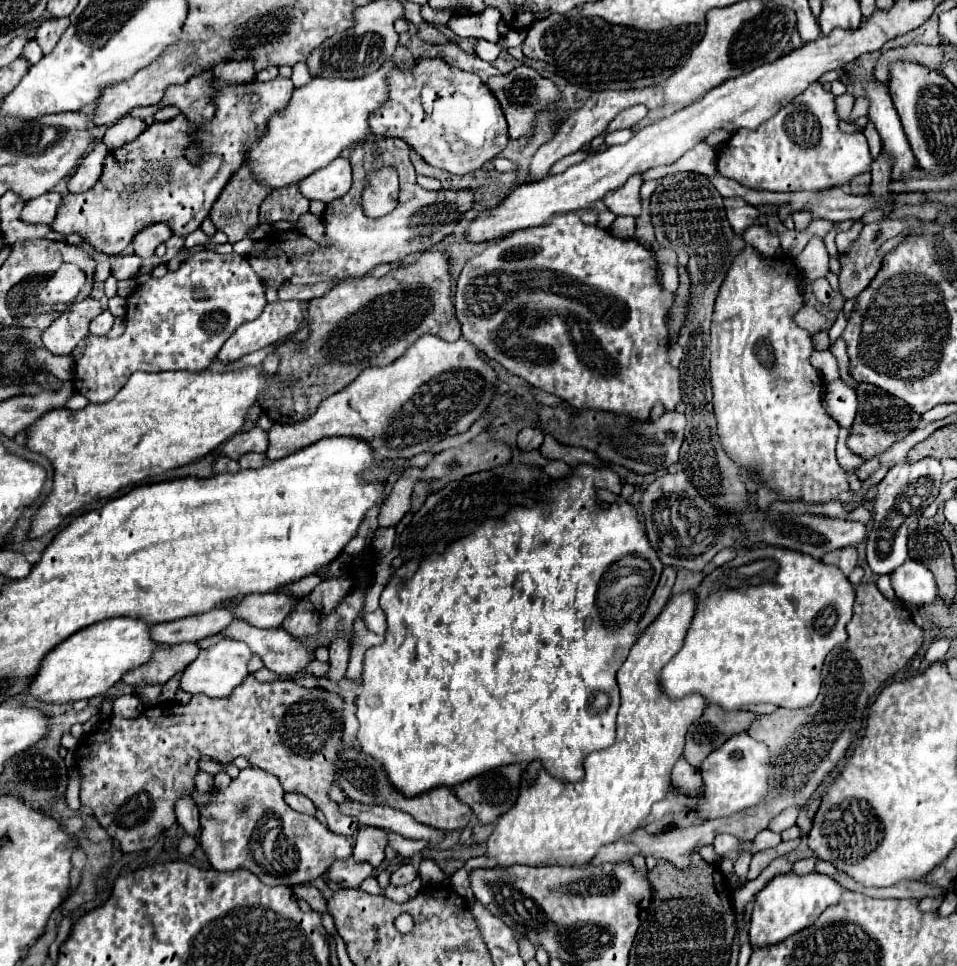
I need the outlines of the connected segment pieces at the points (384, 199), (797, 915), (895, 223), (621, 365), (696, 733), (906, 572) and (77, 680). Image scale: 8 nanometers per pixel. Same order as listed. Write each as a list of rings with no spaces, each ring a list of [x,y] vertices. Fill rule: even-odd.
[[[382,166],[366,178],[362,192],[362,210],[366,216],[378,218],[394,210],[398,202],[398,174],[394,166]]]
[[[796,872],[776,874],[756,896],[754,896],[754,908],[750,916],[750,944],[754,948],[778,944],[784,938],[788,938],[794,932],[800,932],[804,926],[810,926],[828,906],[838,904],[844,888],[832,880],[830,876],[810,872],[804,876],[798,876]]]
[[[890,218],[864,226],[862,234],[852,242],[852,248],[840,256],[842,270],[838,280],[840,294],[846,300],[856,298],[868,286],[868,282],[880,270],[880,244],[898,236],[902,230],[906,230],[906,222]]]
[[[564,214],[564,216],[554,216],[542,226],[536,228],[526,228],[518,230],[510,236],[500,238],[498,242],[490,244],[484,252],[472,256],[456,284],[456,296],[454,296],[454,308],[456,308],[456,318],[460,320],[462,326],[462,336],[472,342],[482,354],[486,354],[490,360],[496,360],[502,364],[508,372],[524,378],[528,384],[534,388],[546,390],[562,400],[566,400],[574,408],[596,408],[596,410],[610,410],[616,414],[628,414],[636,420],[648,420],[648,414],[654,406],[654,402],[662,402],[666,410],[674,410],[676,404],[680,402],[680,374],[676,368],[670,366],[668,362],[668,310],[672,306],[674,294],[664,290],[662,284],[658,282],[658,266],[650,250],[640,246],[634,240],[622,240],[612,236],[606,230],[600,230],[598,226],[588,226],[580,220],[578,214]]]
[[[708,704],[704,714],[688,728],[684,758],[698,768],[702,760],[716,748],[720,748],[730,736],[746,732],[756,714],[752,712],[728,712],[716,704]]]
[[[908,558],[902,566],[894,570],[890,574],[890,580],[896,596],[914,606],[930,604],[938,596],[932,572],[912,558]]]
[[[112,618],[78,630],[72,638],[54,646],[40,662],[40,672],[28,686],[28,696],[44,704],[66,704],[82,698],[102,696],[112,688],[124,672],[150,660],[158,644],[150,638],[150,624],[136,618]]]

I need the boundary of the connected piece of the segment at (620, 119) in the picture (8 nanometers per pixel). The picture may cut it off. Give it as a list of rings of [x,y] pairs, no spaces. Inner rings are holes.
[[[632,106],[632,108],[626,108],[624,112],[620,112],[620,114],[609,123],[608,132],[620,130],[620,128],[630,128],[630,126],[638,124],[646,114],[648,114],[648,108],[646,108],[646,106]]]

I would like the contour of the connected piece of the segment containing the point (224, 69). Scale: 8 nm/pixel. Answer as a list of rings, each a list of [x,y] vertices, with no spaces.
[[[254,58],[226,60],[214,68],[214,76],[228,82],[250,82],[254,76]]]

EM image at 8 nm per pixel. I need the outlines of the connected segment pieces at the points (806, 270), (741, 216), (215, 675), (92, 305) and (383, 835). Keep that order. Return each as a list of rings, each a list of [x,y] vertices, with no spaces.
[[[812,238],[808,246],[796,256],[796,266],[808,280],[816,280],[826,276],[828,272],[828,252],[824,248],[824,242],[818,238]]]
[[[726,198],[724,200],[724,210],[726,210],[728,222],[730,222],[730,226],[734,228],[736,234],[742,234],[760,216],[758,210],[752,204],[744,202],[742,198],[736,198],[736,200]]]
[[[222,638],[218,644],[200,650],[194,662],[190,662],[180,678],[180,690],[190,694],[206,694],[212,698],[224,698],[228,696],[246,676],[248,676],[248,660],[252,656],[252,650],[244,642]]]
[[[86,298],[70,304],[44,332],[42,344],[56,356],[70,356],[76,344],[88,336],[88,324],[102,312],[100,300]]]
[[[360,826],[356,844],[354,844],[354,858],[358,862],[370,862],[378,866],[384,860],[384,848],[388,844],[388,832],[376,830],[370,826]]]

